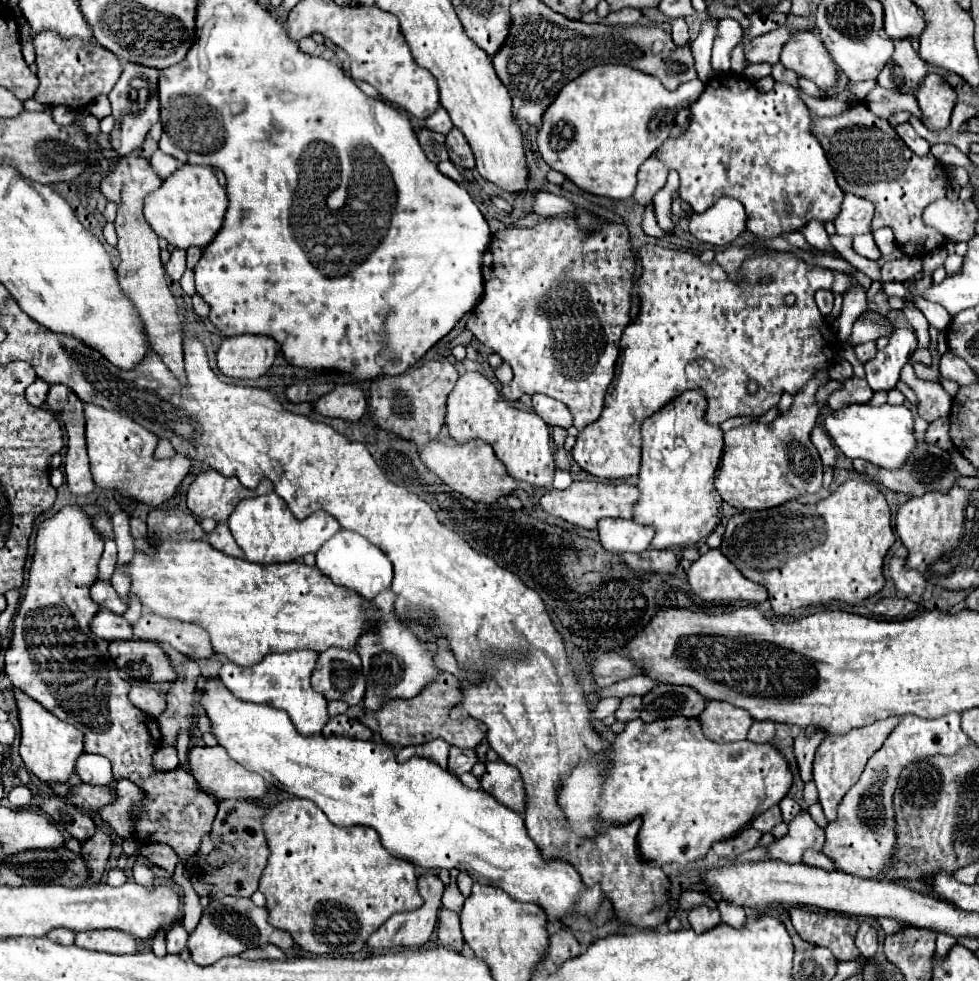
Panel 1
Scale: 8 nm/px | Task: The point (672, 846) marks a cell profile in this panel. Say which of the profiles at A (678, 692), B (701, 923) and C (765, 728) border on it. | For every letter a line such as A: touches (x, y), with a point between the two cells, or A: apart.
A: touches (667, 718)
B: apart
C: touches (758, 743)

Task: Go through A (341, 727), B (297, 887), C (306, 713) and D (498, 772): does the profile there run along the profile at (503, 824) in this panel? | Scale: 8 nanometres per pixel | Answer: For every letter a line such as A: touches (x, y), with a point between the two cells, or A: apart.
A: touches (347, 737)
B: touches (355, 825)
C: touches (267, 704)
D: touches (500, 802)

